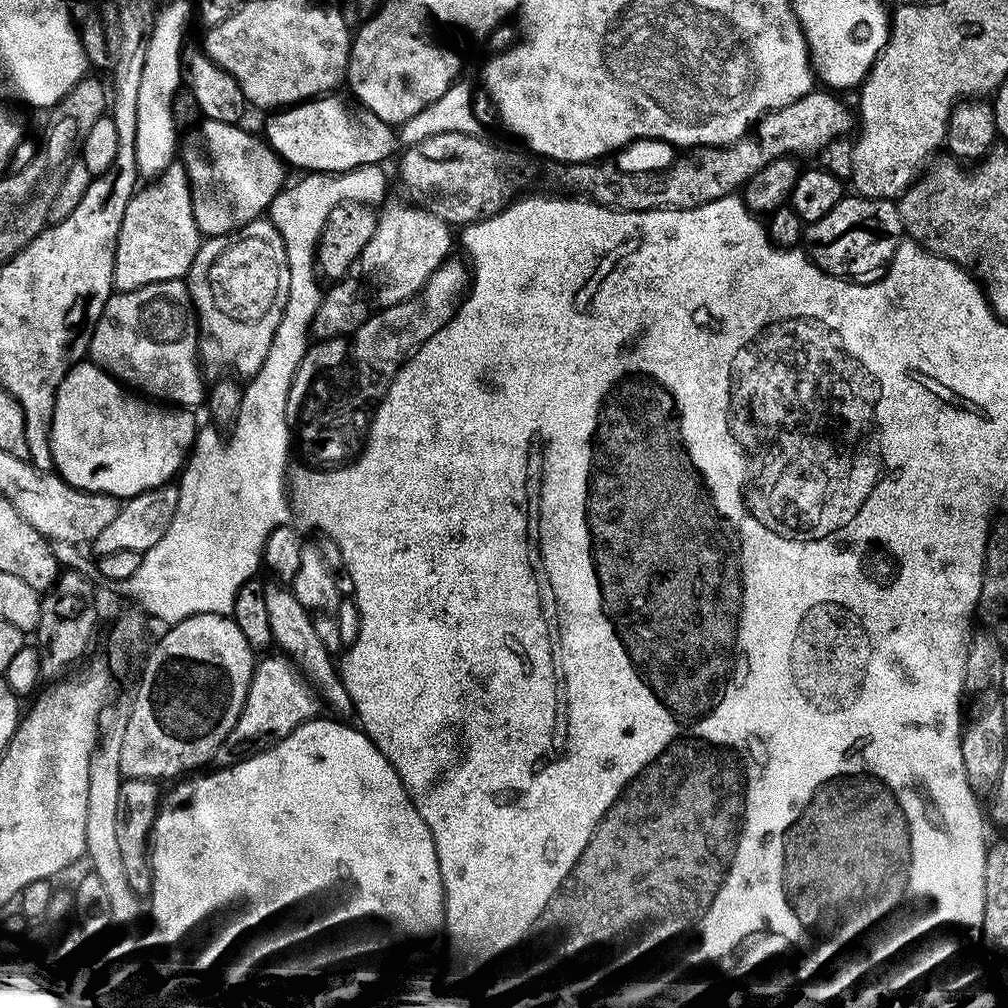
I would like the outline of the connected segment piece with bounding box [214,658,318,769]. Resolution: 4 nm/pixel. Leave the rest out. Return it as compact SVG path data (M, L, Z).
M287 658L280 660L259 661L256 673L252 679L252 689L246 698L246 706L230 734L226 734L226 742L218 746L214 761L217 769L228 768L255 756L261 751L265 742L275 742L286 738L293 728L302 721L313 719L312 712L318 705L317 697L313 689L306 683L305 677L301 675L295 664Z

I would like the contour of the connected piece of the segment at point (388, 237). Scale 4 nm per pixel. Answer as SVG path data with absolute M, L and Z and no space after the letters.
M415 203L392 204L376 217L376 229L366 242L358 264L370 275L380 275L384 281L376 292L377 305L387 306L409 300L421 292L424 283L438 270L442 261L449 259L453 229L442 218Z

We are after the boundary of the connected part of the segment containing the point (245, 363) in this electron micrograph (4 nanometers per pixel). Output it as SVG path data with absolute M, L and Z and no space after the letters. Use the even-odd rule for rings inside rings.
M268 218L252 220L221 236L207 237L206 244L213 248L212 256L208 256L207 247L201 246L186 277L201 334L198 355L203 367L207 371L209 368L213 374L224 374L231 370L237 377L251 378L262 366L262 362L266 362L270 342L274 342L274 330L278 330L278 322L284 313L290 278L280 274L276 284L255 284L252 280L244 280L241 284L224 284L220 275L224 272L228 256L232 259L228 268L236 272L240 264L252 264L262 259L264 252L274 252L278 258L283 258L286 246L280 231Z

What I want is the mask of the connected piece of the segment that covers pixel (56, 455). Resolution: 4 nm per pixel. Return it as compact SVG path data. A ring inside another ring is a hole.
M81 362L69 370L56 391L52 463L63 480L81 492L104 493L117 498L143 496L154 488L165 487L171 481L168 479L172 475L173 479L183 469L184 461L196 441L198 423L192 416L195 415L190 414L187 408L161 406L129 390L95 363Z

